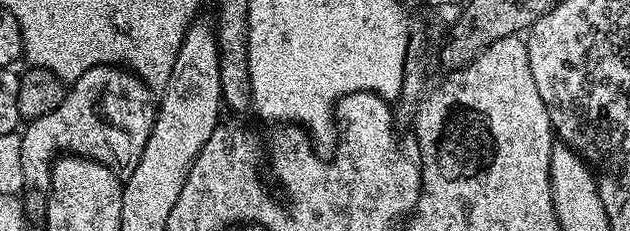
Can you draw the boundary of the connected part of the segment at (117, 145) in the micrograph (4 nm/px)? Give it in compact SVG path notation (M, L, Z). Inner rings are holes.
M114 65L90 67L80 79L70 84L65 101L53 109L53 113L45 113L45 117L30 120L22 128L21 165L25 169L25 207L28 212L46 208L47 192L51 190L51 165L62 155L77 155L80 159L92 159L105 165L120 177L126 177L137 169L137 161L141 161L141 153L145 149L145 141L149 141L149 133L155 124L157 110L152 88L142 79L132 75L130 71Z

